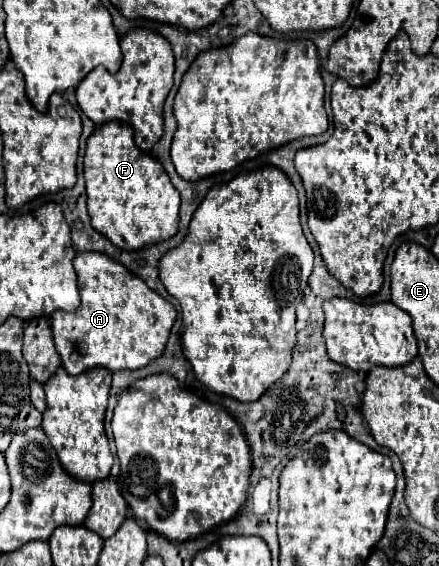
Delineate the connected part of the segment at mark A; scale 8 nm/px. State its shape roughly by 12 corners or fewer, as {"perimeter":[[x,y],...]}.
{"perimeter":[[78,254],[82,302],[54,312],[68,374],[160,358],[174,306],[104,254]]}

